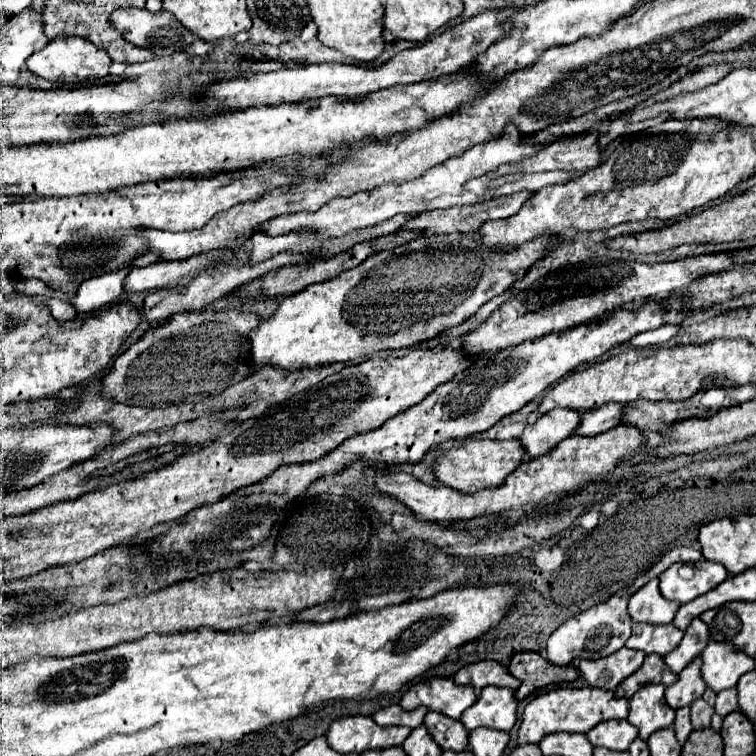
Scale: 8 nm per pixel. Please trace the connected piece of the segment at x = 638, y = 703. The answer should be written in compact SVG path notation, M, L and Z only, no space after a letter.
M645 685L629 699L627 721L639 729L639 739L643 741L675 721L675 709L667 705L663 693L665 685Z

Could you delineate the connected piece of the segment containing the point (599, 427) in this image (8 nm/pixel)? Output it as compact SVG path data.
M607 403L603 407L599 407L599 409L587 411L581 417L577 433L593 437L593 435L615 429L619 423L623 423L623 405L621 403Z

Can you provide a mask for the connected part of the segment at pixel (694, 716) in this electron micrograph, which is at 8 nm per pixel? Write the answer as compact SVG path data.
M697 699L691 703L691 725L695 731L699 729L707 729L711 727L711 715L713 715L713 707L707 705L703 699Z

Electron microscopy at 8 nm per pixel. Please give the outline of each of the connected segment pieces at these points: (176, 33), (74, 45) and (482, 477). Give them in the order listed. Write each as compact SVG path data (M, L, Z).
M117 9L111 15L111 23L129 43L155 51L155 55L171 55L195 41L195 35L167 11L151 15L147 9Z
M63 37L63 39L53 39L47 43L43 51L37 51L27 59L27 69L35 73L37 77L43 77L47 81L57 81L57 83L71 83L71 85L83 85L91 81L97 73L105 73L109 67L111 59L109 55L95 47L89 39L79 39L79 37Z
M467 439L463 445L451 449L443 457L439 457L433 467L435 467L435 475L437 475L439 483L443 483L445 487L473 495L475 491L481 491L481 489L501 487L501 483L505 483L507 475L511 475L511 471L515 471L519 467L519 463L523 463L525 455L527 455L527 451L519 439L509 439L509 441Z

